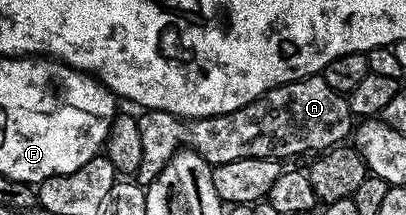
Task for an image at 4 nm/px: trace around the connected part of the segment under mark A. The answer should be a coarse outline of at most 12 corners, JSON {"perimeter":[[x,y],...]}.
{"perimeter":[[320,75],[224,115],[139,112],[152,184],[183,146],[212,167],[333,149],[356,118]]}

